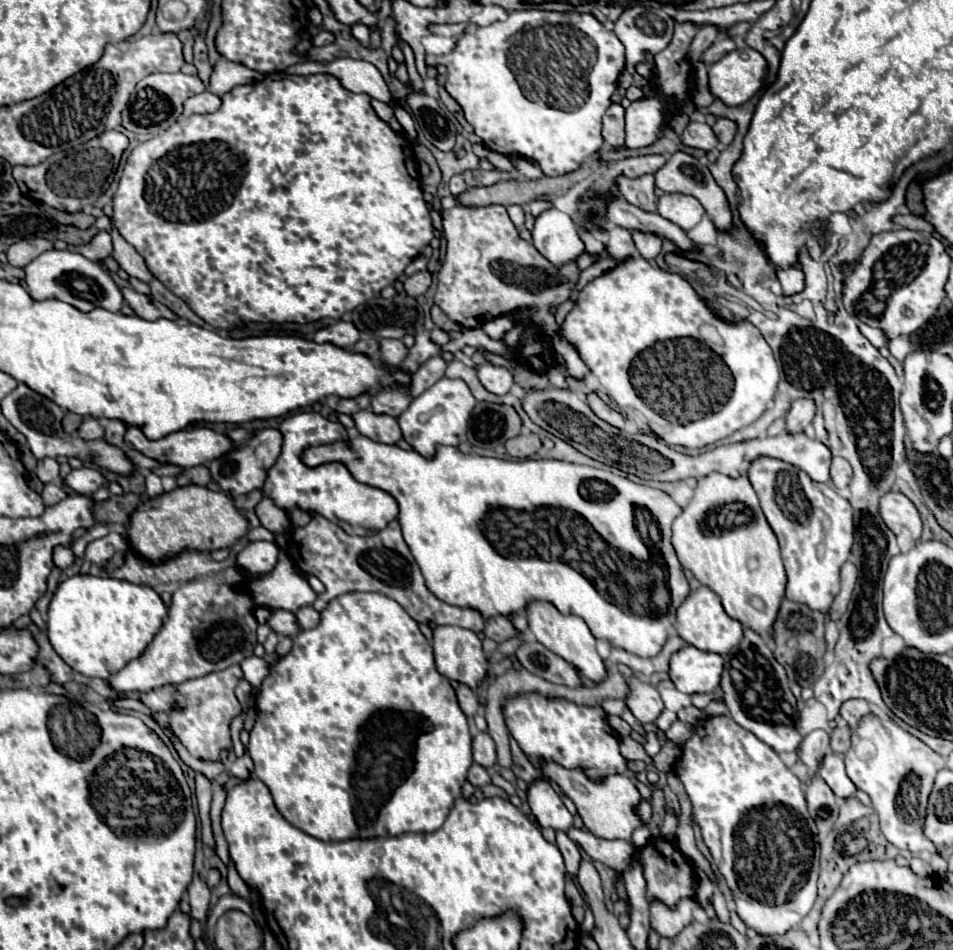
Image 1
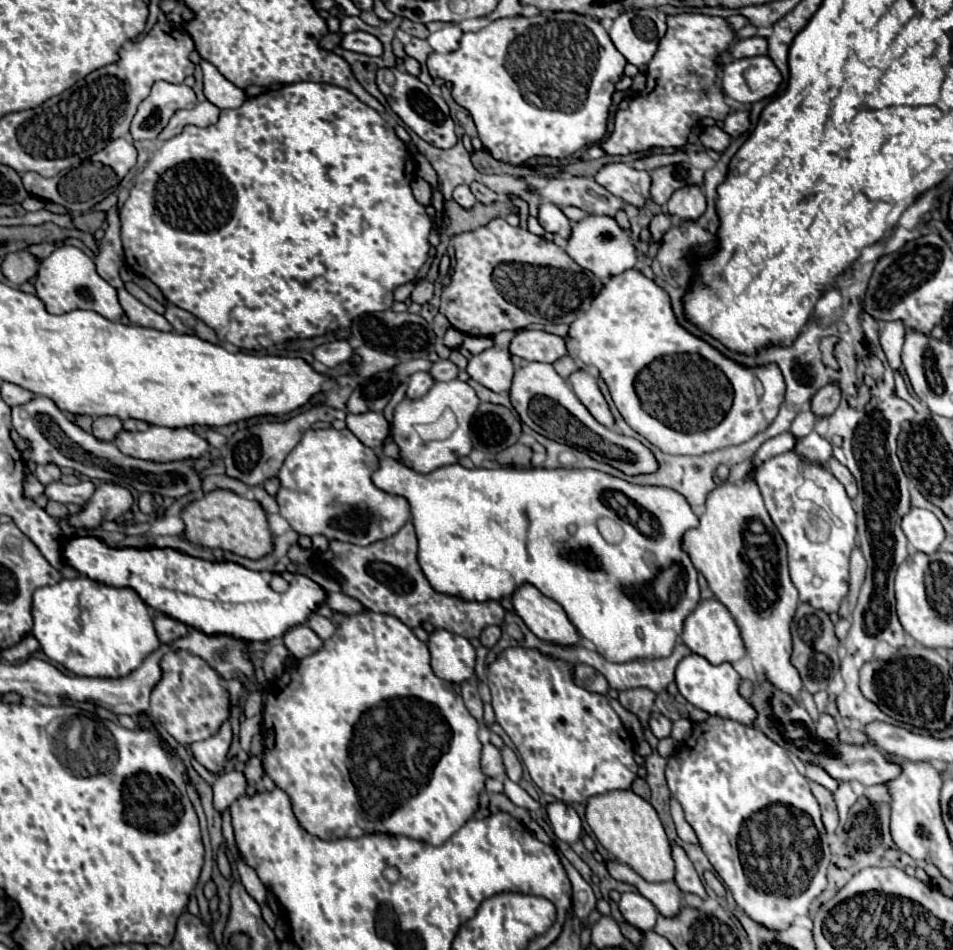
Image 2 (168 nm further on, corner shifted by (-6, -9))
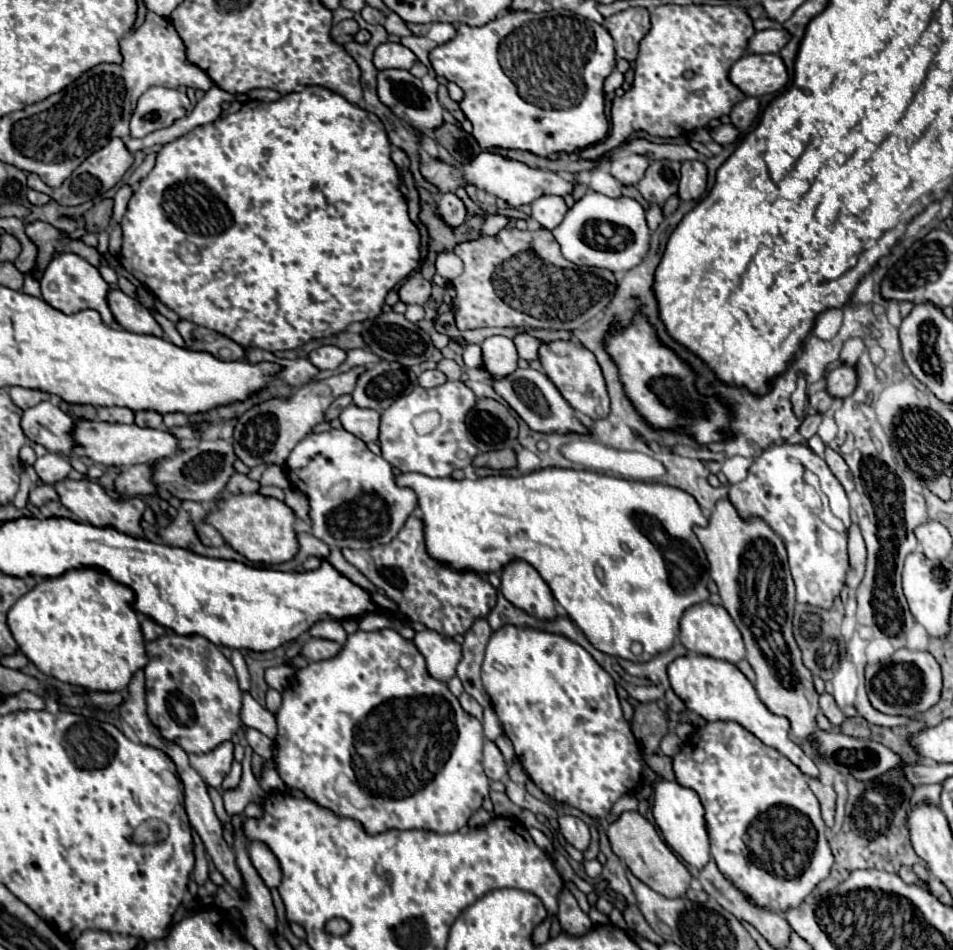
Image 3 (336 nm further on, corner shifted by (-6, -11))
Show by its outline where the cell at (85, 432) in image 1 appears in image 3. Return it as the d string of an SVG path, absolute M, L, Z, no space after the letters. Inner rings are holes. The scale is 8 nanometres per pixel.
M97 408L97 418L103 422L115 422L115 424L133 424L133 410L129 408Z

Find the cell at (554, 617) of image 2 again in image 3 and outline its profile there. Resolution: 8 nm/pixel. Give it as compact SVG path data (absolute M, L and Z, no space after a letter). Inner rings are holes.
M515 560L501 570L499 578L501 594L513 606L527 610L527 614L535 614L535 618L555 618L553 594L531 564Z

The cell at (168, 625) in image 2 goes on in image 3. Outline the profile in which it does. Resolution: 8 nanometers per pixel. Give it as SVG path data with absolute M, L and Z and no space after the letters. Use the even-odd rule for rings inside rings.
M139 614L139 622L141 622L141 628L143 628L143 636L147 642L153 642L155 638L159 638L159 634L165 634L165 628L159 626L155 620L147 618L145 614Z

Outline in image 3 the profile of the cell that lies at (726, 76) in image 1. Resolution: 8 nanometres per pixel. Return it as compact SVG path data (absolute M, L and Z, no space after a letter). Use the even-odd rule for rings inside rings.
M745 54L729 70L729 80L745 96L765 96L779 92L789 76L777 54Z

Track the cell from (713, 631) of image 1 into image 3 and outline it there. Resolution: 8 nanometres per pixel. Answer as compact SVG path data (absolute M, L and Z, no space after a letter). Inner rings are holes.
M709 602L695 604L683 614L679 640L687 648L689 654L701 654L701 656L725 660L725 662L731 662L731 664L737 664L745 658L743 638L737 630L735 622L731 622L731 616L727 614L727 610L723 606L715 606L715 604L709 604Z

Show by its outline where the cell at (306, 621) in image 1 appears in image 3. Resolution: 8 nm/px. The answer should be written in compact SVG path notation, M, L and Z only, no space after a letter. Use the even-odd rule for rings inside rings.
M321 620L311 626L309 634L315 638L327 638L327 640L333 640L339 644L343 644L347 638L347 632L343 630L341 622L337 622L337 620Z

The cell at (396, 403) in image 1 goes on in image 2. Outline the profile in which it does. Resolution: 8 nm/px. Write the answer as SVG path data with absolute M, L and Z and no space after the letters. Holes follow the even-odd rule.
M415 372L415 374L411 376L409 386L407 386L407 398L425 396L433 384L435 384L435 380L431 378L429 372Z

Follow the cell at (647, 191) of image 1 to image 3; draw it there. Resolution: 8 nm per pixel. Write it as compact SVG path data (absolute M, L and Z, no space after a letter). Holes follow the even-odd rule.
M619 156L613 158L609 164L609 174L619 180L623 186L635 186L639 182L639 178L643 178L645 170L649 166L649 160L645 156Z

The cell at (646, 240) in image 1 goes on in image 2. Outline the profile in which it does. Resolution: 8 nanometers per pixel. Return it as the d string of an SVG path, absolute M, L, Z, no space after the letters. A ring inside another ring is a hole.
M661 212L661 214L655 214L649 228L651 228L651 236L653 240L661 240L661 236L667 232L667 228L671 226L671 216L667 212Z

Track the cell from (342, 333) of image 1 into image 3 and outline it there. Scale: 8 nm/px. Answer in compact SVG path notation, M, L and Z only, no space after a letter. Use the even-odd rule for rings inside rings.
M321 346L309 354L309 360L319 370L335 370L345 360L345 350L341 350L337 346Z

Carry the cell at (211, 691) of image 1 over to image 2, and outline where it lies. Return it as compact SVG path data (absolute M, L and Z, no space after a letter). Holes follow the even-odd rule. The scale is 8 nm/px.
M223 724L223 728L219 728L219 732L199 744L191 744L191 752L195 756L195 760L205 766L209 772L219 774L223 772L225 764L227 764L227 756L229 756L229 746L233 740L233 732L231 732L231 724Z

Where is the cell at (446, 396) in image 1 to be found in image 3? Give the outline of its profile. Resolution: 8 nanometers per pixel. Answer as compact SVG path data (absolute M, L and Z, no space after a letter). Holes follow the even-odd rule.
M461 380L445 382L443 386L431 390L417 386L411 394L397 398L387 410L381 412L379 446L383 458L399 472L421 472L425 476L451 476L455 468L469 466L479 452L475 450L475 446L471 446L465 426L465 416L471 410L471 406L475 406L475 402L477 398L473 390ZM427 410L437 410L441 414L441 424L431 434L419 436L413 430L411 422L415 416Z

